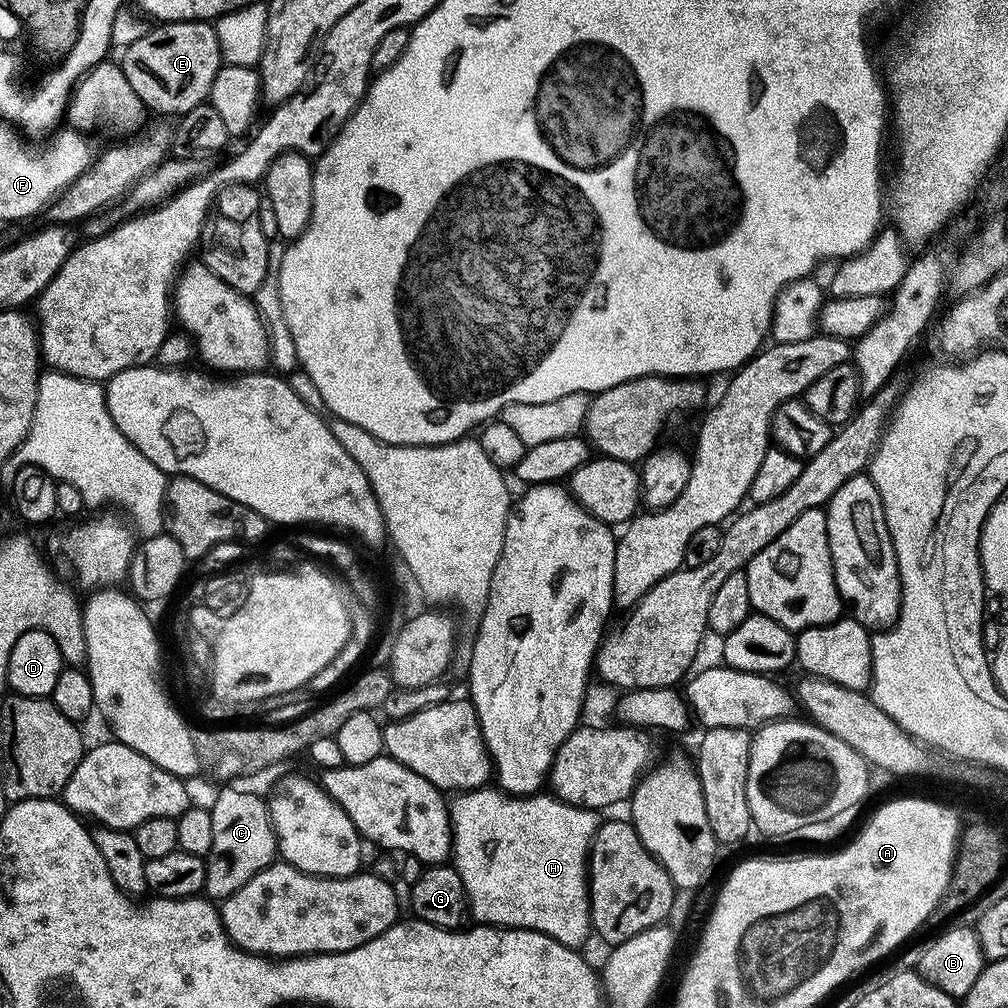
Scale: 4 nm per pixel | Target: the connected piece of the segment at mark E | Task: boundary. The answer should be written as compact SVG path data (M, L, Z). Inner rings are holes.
M195 20L194 22L178 22L177 24L160 24L153 32L145 31L138 42L123 49L122 67L130 86L134 86L134 94L142 98L149 113L160 116L179 118L190 114L198 106L209 103L214 90L214 78L218 78L220 69L225 67L224 55L218 42L218 34L211 23Z

